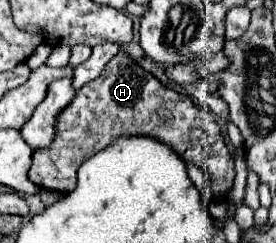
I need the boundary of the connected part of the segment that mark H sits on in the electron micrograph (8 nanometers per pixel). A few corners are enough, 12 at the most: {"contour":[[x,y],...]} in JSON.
{"contour":[[124,51],[60,113],[28,177],[72,191],[122,135],[150,135],[210,173],[234,161],[218,121]]}

